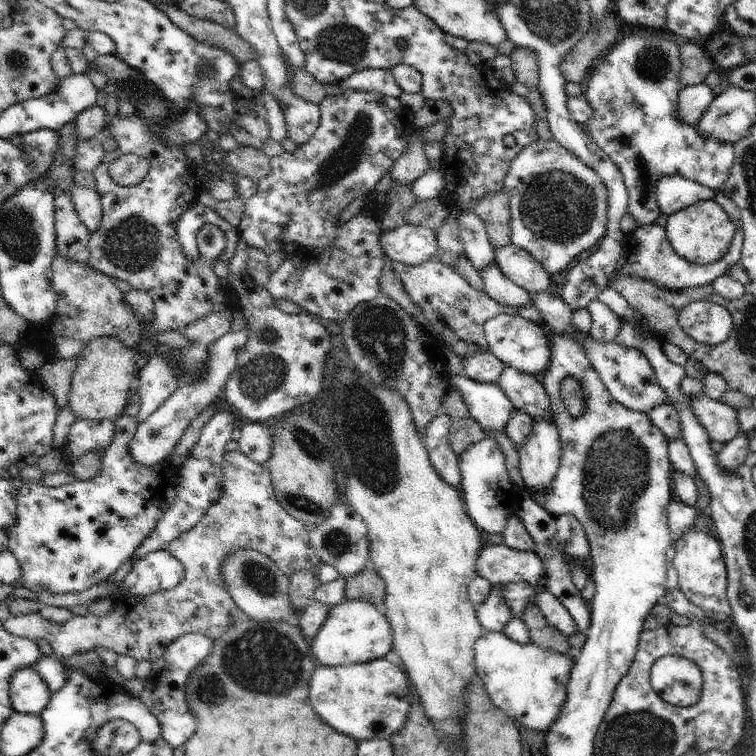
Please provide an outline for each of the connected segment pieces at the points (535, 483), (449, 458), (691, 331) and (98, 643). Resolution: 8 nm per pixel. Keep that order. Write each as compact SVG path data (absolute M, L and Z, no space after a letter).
M533 420L531 435L518 450L524 488L536 493L546 491L559 467L561 448L557 425Z
M441 411L425 428L422 444L427 450L434 472L438 473L453 488L461 490L461 474L458 457L449 443L451 420Z
M696 301L678 313L678 325L684 333L703 345L717 345L728 340L733 318L722 304Z
M224 451L221 458L222 485L219 499L208 508L204 516L188 531L173 540L166 548L185 568L184 578L170 590L156 592L147 597L116 596L114 610L107 618L99 618L91 613L86 616L76 615L63 625L47 621L40 613L29 615L11 615L3 622L6 632L17 637L34 640L48 640L58 657L67 658L76 652L88 652L90 649L109 647L118 655L128 655L137 661L157 661L179 636L186 633L200 633L215 641L235 622L245 618L241 608L234 602L225 588L223 570L220 564L230 557L232 550L248 549L258 551L272 559L276 566L291 577L304 569L316 570L321 562L320 555L310 544L309 532L302 521L288 514L276 500L270 471L266 466L258 464L244 456L240 451Z

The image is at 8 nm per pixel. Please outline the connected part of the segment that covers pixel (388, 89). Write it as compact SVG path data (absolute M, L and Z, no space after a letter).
M388 69L361 70L336 84L341 87L342 92L345 90L368 91L394 98L398 98L403 92L392 71Z

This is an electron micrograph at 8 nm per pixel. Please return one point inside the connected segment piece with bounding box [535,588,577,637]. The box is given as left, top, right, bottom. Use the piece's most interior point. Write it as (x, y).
(555, 612)

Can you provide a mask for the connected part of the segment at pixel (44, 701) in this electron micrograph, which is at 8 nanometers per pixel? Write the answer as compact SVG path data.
M32 667L14 673L9 693L16 712L39 717L53 695L49 685Z

